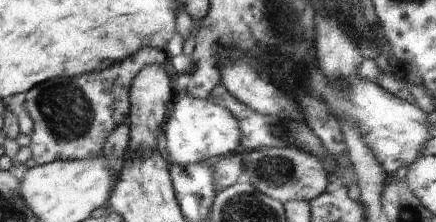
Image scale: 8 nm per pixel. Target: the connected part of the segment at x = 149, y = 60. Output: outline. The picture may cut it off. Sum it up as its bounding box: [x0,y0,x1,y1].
[25,48,169,165]

